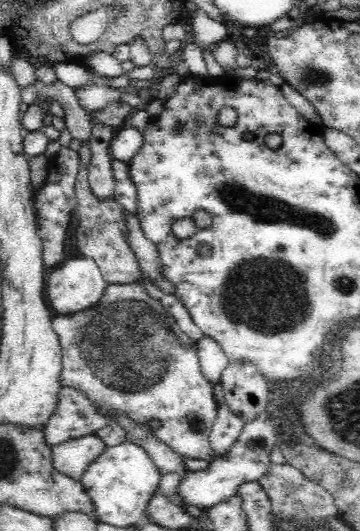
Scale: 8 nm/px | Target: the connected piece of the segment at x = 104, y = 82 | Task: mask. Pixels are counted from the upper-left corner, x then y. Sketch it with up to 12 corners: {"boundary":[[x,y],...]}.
{"boundary":[[77,62],[53,69],[64,89],[119,89],[133,83],[124,75],[96,75]]}

